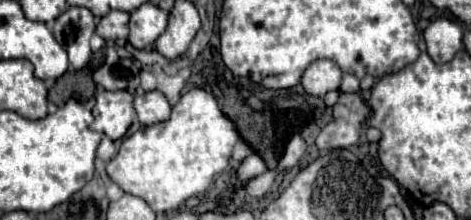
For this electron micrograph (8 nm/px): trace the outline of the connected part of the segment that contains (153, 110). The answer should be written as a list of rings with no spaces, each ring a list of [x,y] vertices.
[[[138,91],[136,99],[134,99],[134,107],[138,113],[138,119],[142,125],[154,125],[154,123],[162,123],[170,117],[170,103],[166,99],[164,93],[160,91]]]

